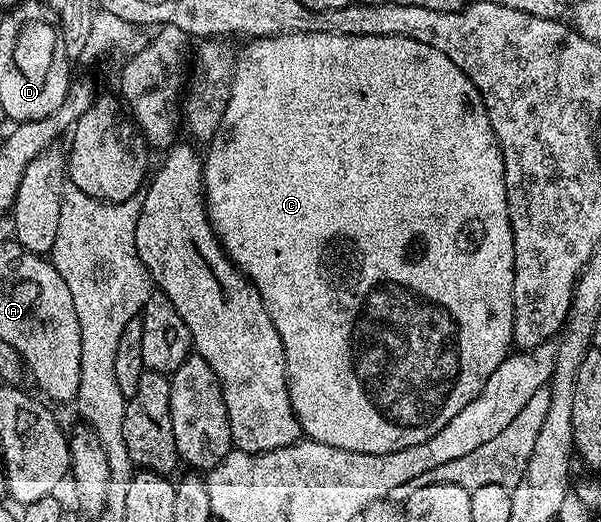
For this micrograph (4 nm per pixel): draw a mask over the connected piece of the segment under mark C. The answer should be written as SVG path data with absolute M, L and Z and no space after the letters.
M287 32L287 33L286 33L286 34L282 34L282 35L281 35L281 36L258 36L258 37L255 37L255 38L252 38L252 39L249 39L249 40L248 40L248 41L247 41L247 43L245 43L245 44L248 44L248 45L246 45L246 46L245 46L245 48L244 48L244 49L242 49L242 50L241 50L241 52L238 52L238 55L237 55L237 56L236 56L236 57L235 57L235 60L234 60L234 71L233 71L233 73L232 73L232 93L231 93L231 94L230 94L230 98L229 98L229 99L228 99L228 105L227 105L227 106L226 106L226 110L225 110L225 111L224 111L224 113L223 113L223 114L222 114L222 122L221 122L221 123L220 123L220 125L219 125L219 126L218 126L218 130L217 130L217 131L216 131L216 133L214 133L214 135L212 135L212 138L211 138L211 140L209 140L209 141L207 141L207 144L206 144L206 148L208 148L208 153L207 153L207 152L206 152L206 151L205 151L205 152L204 152L204 153L203 153L203 156L202 156L202 163L203 163L203 166L204 166L204 202L205 202L205 204L207 204L207 205L208 205L208 221L209 221L209 222L210 222L210 223L212 223L212 228L213 228L213 230L215 230L215 231L216 231L216 237L218 237L218 239L220 239L220 245L222 245L222 246L223 246L223 248L224 248L224 252L225 252L225 254L227 254L227 256L228 256L228 258L229 258L229 260L231 260L231 261L232 261L232 263L233 263L233 264L235 264L235 265L236 265L236 267L237 267L237 268L239 268L239 270L240 270L240 273L242 273L242 275L243 275L243 276L244 276L244 277L245 277L245 278L246 278L246 279L248 279L248 280L249 280L249 281L250 281L250 282L251 282L251 283L252 283L252 284L253 284L253 285L254 285L254 286L255 286L255 288L256 288L256 289L257 289L257 290L258 290L258 294L259 294L259 295L260 295L260 297L261 297L261 298L262 298L262 302L263 302L263 303L264 303L264 305L265 305L265 306L266 306L266 310L267 310L267 311L268 311L268 313L269 313L269 314L270 314L270 322L274 322L274 330L278 330L278 338L282 338L282 346L283 346L283 347L284 347L284 353L285 353L285 354L286 354L286 374L287 374L287 375L288 375L288 393L289 393L289 394L290 394L290 402L291 402L291 403L292 403L292 409L293 409L293 410L294 410L294 414L295 414L295 415L296 415L296 420L297 420L297 422L299 422L299 424L300 424L300 430L301 430L301 433L303 433L303 435L304 435L304 436L305 436L305 437L307 437L307 439L309 439L309 440L317 440L317 441L318 441L318 442L322 442L322 443L323 443L323 444L325 444L325 445L326 445L326 446L334 446L334 447L335 447L335 448L341 448L341 449L342 449L342 450L350 450L350 451L351 451L351 452L357 452L357 453L358 453L358 454L390 454L390 453L391 453L391 452L401 452L401 451L402 451L402 450L406 450L406 446L418 446L418 442L426 442L426 438L430 438L430 437L431 437L431 436L433 436L433 435L434 435L434 434L438 434L438 430L442 430L442 426L446 426L446 425L447 425L447 424L448 424L448 423L449 423L449 422L450 422L450 418L454 418L454 414L458 414L458 410L462 410L462 409L463 409L463 408L464 408L464 407L465 407L465 406L467 406L467 404L468 404L468 403L470 403L470 402L471 402L471 400L473 400L473 398L475 398L475 397L476 397L476 395L477 395L477 394L478 394L478 393L480 393L480 391L481 391L481 390L482 390L482 386L483 386L483 385L484 385L484 383L485 383L485 382L486 382L486 378L490 378L490 374L494 374L494 370L498 370L498 366L499 366L499 365L500 365L500 364L501 364L501 363L502 363L502 362L503 362L503 360L504 360L504 359L506 359L506 357L508 357L508 355L510 355L510 349L511 349L511 348L512 348L512 347L513 347L513 342L512 342L512 331L513 331L513 330L514 330L514 234L513 234L513 233L512 233L512 227L511 227L511 226L510 226L510 218L509 218L509 217L508 217L508 207L507 207L507 206L506 206L506 178L505 178L505 177L504 177L504 159L503 159L503 158L502 158L502 150L501 150L501 149L500 149L500 143L498 143L498 142L497 142L497 140L496 140L496 135L495 135L495 134L494 134L494 130L493 130L493 129L492 129L492 127L491 127L491 126L490 126L490 118L489 118L489 117L488 117L488 115L487 115L487 114L486 114L486 106L485 106L485 105L484 105L484 103L483 103L483 102L482 102L482 98L481 98L481 97L480 97L480 95L479 95L479 94L478 94L478 90L477 90L477 89L476 89L476 87L475 87L475 86L474 86L474 82L470 82L470 78L466 78L466 74L462 74L462 70L458 70L458 66L454 66L454 62L450 62L450 58L446 58L446 54L442 54L442 50L434 50L434 46L426 46L426 42L418 42L418 41L417 41L417 40L415 40L415 39L414 39L414 37L412 37L412 36L355 36L355 35L354 35L354 34L334 34L334 33L333 33L333 32Z

